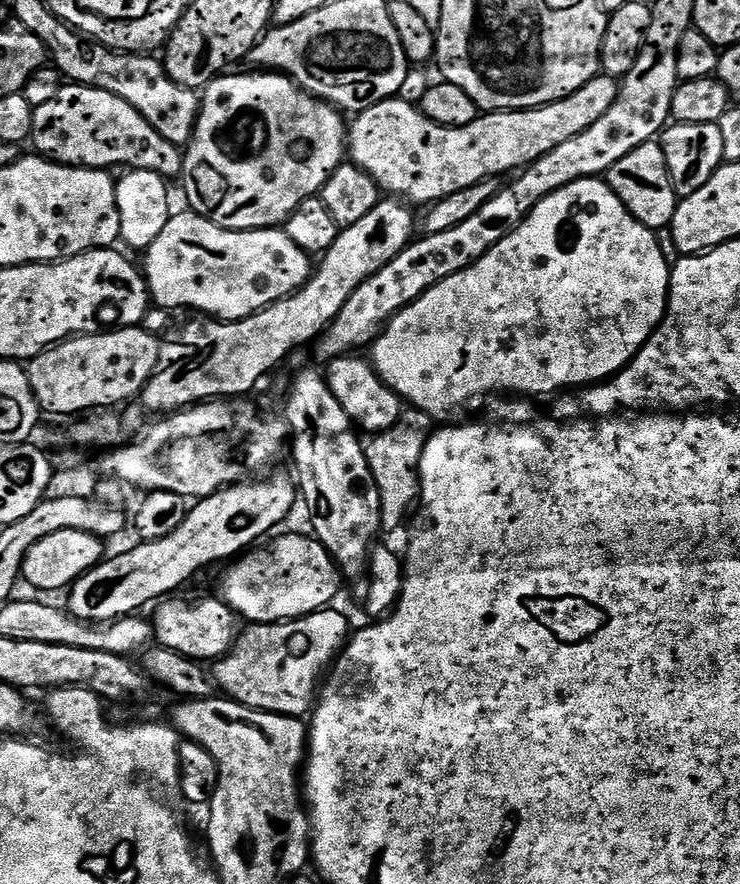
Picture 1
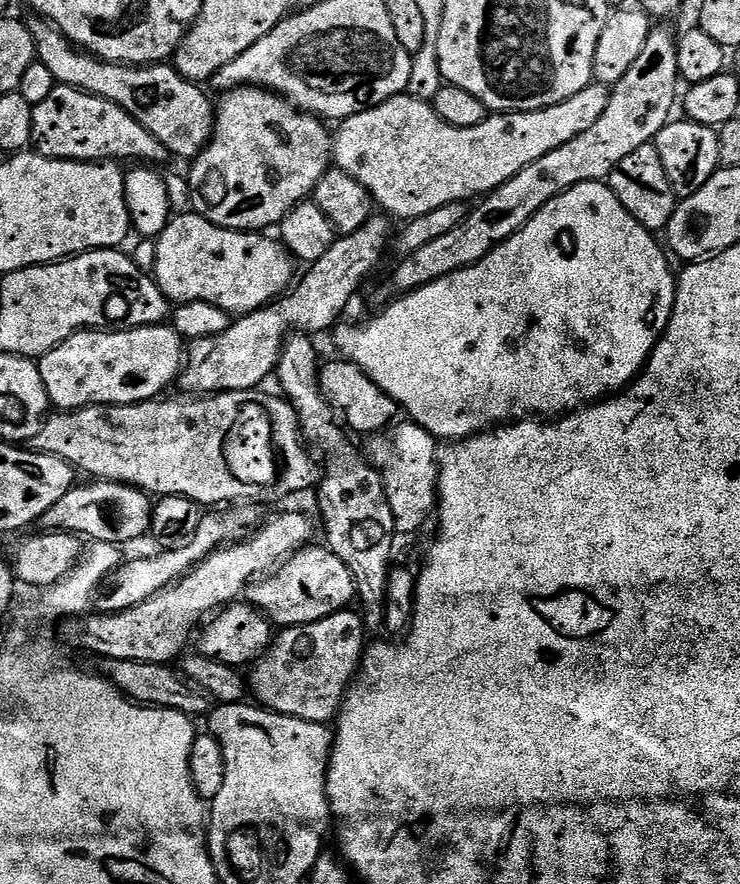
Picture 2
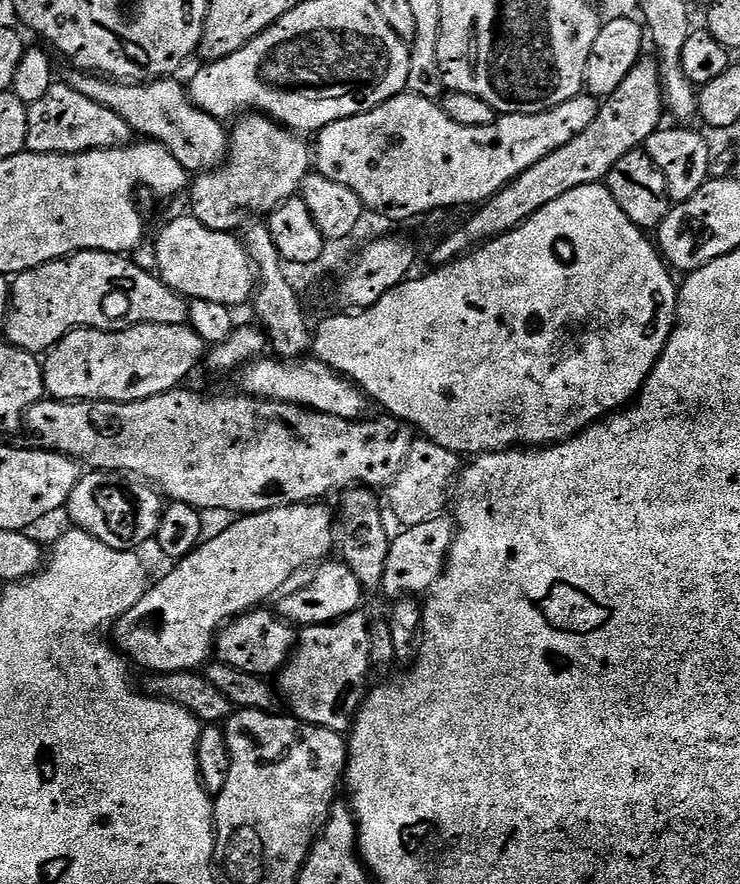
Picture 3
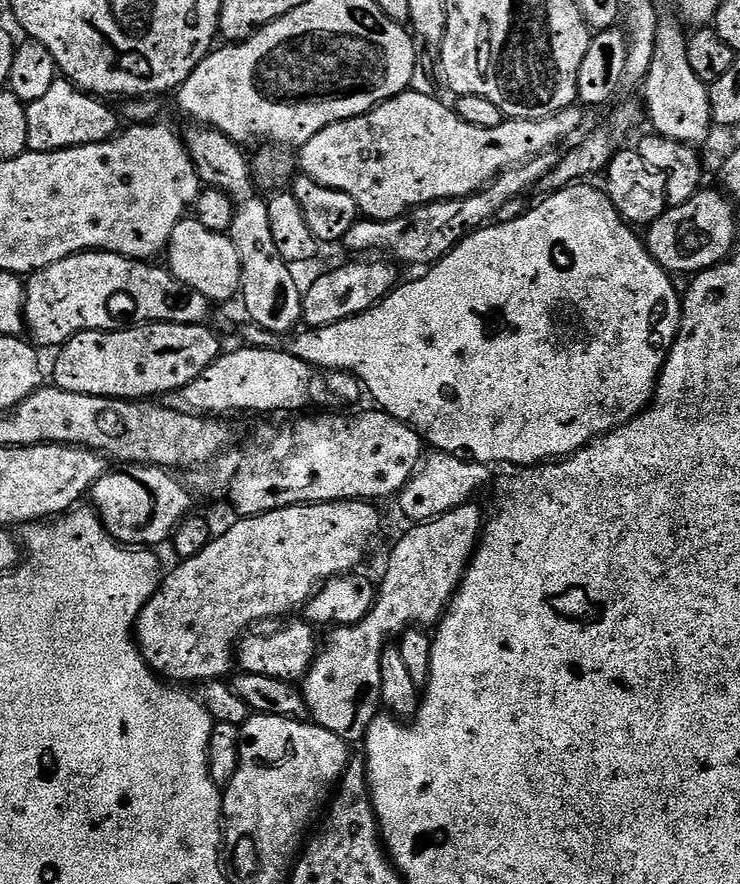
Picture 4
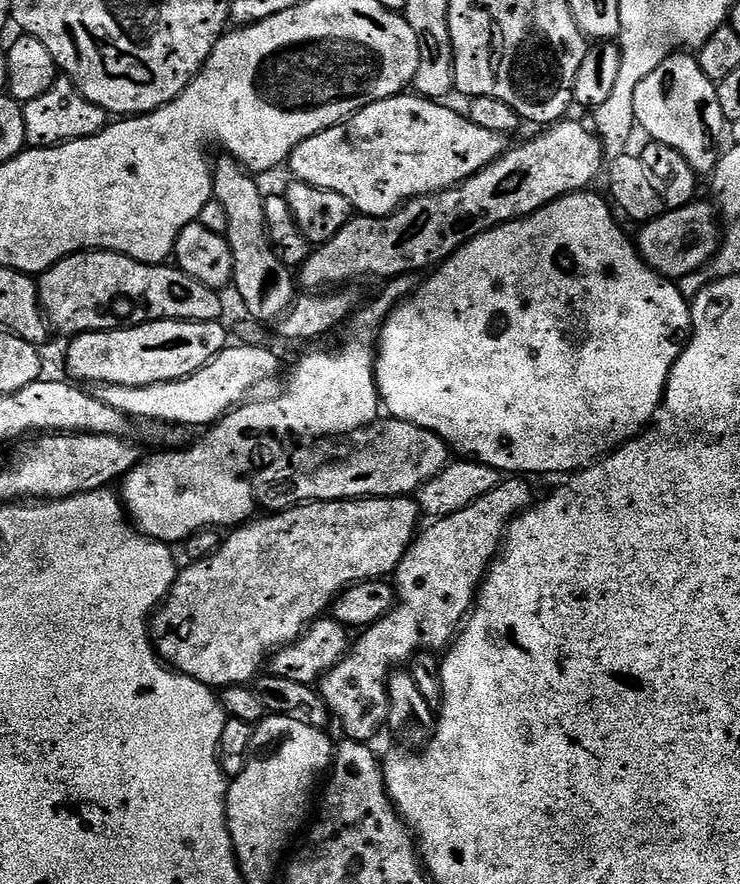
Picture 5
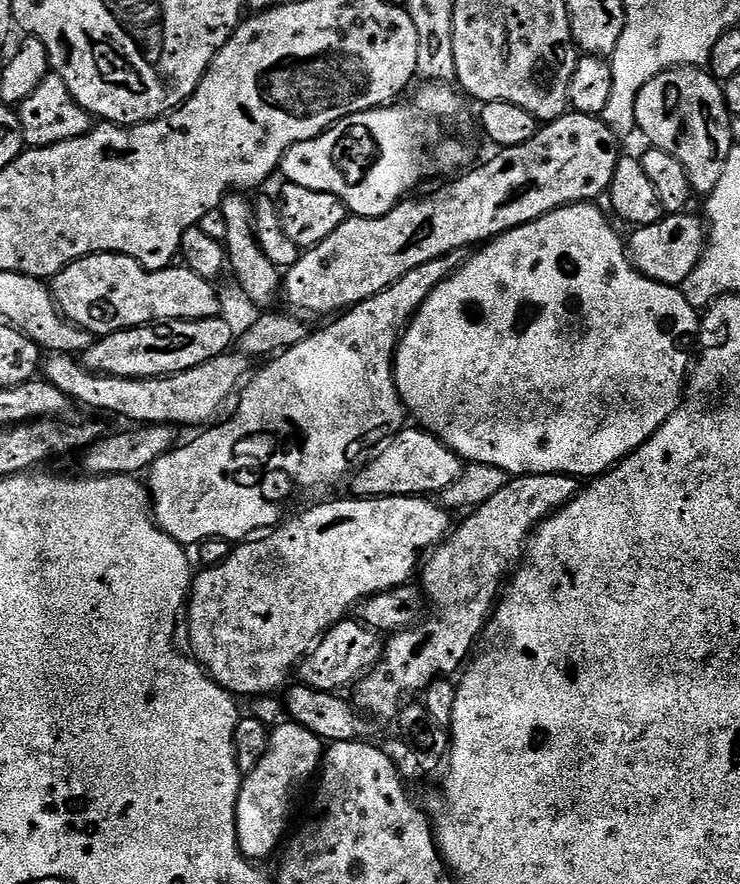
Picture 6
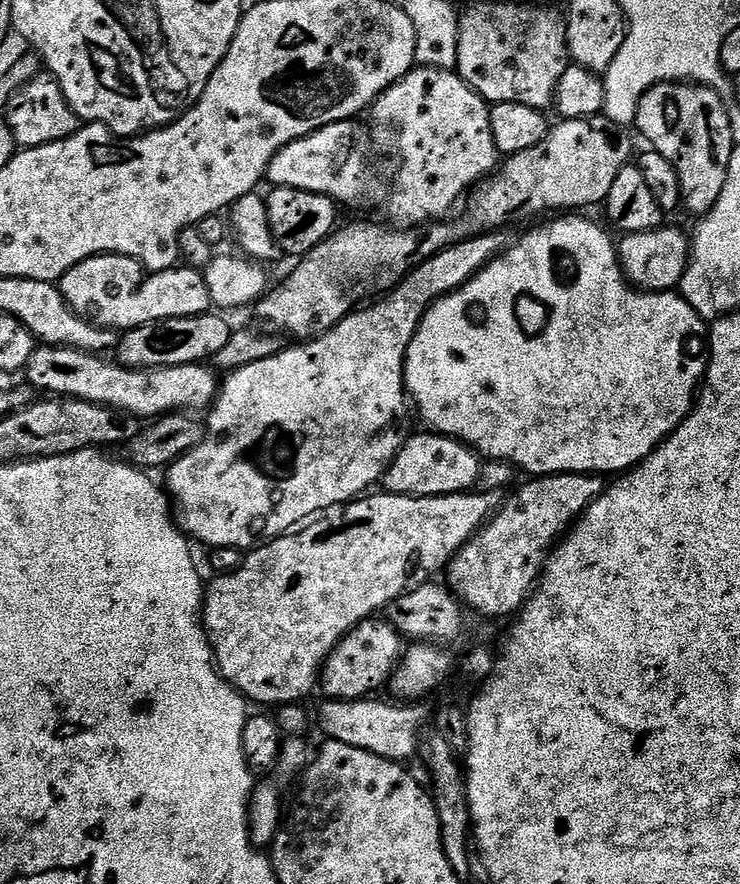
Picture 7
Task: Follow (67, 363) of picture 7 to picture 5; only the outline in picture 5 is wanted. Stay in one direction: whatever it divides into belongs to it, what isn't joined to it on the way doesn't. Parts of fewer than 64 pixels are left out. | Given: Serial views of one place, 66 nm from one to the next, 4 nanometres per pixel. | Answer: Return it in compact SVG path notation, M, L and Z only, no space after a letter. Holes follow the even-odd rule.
M249 344L229 346L210 362L206 362L202 370L181 380L154 382L150 386L101 384L94 394L99 400L106 402L106 406L111 406L113 410L137 421L160 420L156 422L164 426L185 424L188 428L203 429L223 420L232 409L240 407L256 394L251 392L275 382L276 375L280 372L280 360L270 349L268 346L255 348Z

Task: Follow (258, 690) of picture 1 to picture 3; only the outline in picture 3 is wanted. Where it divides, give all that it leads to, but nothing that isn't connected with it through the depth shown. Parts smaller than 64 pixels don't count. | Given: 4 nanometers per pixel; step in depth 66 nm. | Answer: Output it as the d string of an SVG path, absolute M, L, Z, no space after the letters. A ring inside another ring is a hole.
M363 611L351 612L341 620L333 620L331 624L309 624L301 627L298 639L287 664L278 672L278 692L289 704L291 715L305 724L313 724L315 728L329 728L341 734L351 733L356 715L369 691L368 675L374 672L371 662L369 617L363 616Z

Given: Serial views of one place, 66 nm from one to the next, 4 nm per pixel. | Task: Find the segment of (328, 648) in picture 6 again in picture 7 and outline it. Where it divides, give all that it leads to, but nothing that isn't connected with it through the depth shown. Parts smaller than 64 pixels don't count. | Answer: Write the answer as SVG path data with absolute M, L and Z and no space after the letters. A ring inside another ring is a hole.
M386 618L363 620L328 653L320 670L319 691L324 691L323 695L329 700L362 700L379 693L376 691L391 681L392 671L400 663L405 647L400 631Z

